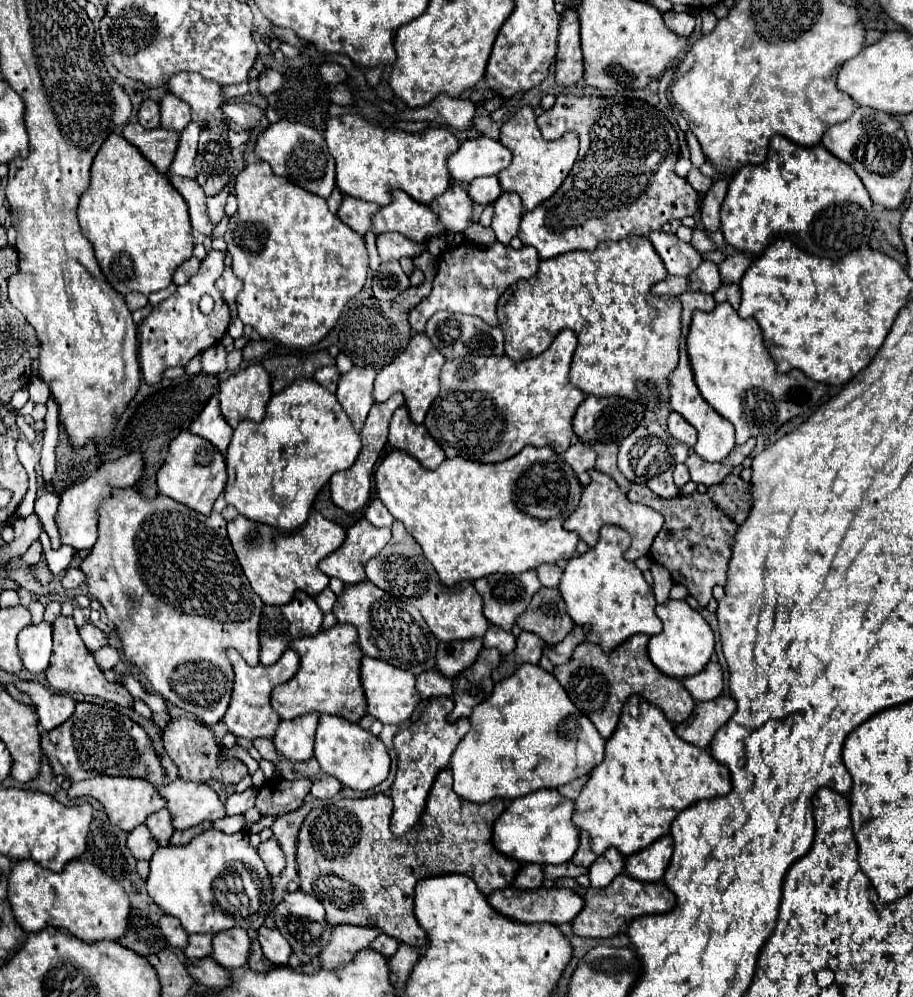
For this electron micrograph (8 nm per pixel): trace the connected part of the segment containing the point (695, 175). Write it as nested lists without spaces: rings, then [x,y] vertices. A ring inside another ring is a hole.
[[[692,167],[692,169],[688,171],[686,179],[688,179],[688,183],[690,183],[690,185],[692,185],[692,187],[694,187],[698,193],[706,193],[706,191],[712,187],[712,183],[714,183],[710,177],[702,175],[698,167]]]

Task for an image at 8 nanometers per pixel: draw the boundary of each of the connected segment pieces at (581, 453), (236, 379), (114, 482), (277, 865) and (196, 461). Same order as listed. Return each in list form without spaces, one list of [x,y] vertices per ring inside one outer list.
[[[574,443],[574,445],[564,453],[564,459],[566,459],[568,465],[572,465],[572,469],[574,469],[574,473],[578,475],[580,483],[582,483],[582,485],[588,485],[588,483],[590,483],[588,471],[594,469],[596,451],[594,451],[590,445]]]
[[[250,365],[220,383],[218,401],[226,423],[234,429],[242,419],[262,421],[270,399],[270,375],[262,365]]]
[[[128,453],[128,455],[122,455],[114,461],[102,463],[102,467],[92,471],[86,479],[78,481],[78,483],[70,485],[66,491],[62,491],[60,505],[54,515],[62,545],[70,545],[76,551],[92,549],[96,543],[96,509],[98,509],[100,499],[110,495],[112,487],[132,487],[134,483],[138,483],[142,477],[142,469],[144,469],[144,455],[142,453]]]
[[[274,837],[268,839],[268,841],[262,841],[262,843],[258,845],[258,855],[260,855],[262,861],[266,863],[270,877],[276,877],[278,871],[282,871],[284,865],[286,865],[284,851],[282,851],[280,843],[276,843]]]
[[[190,431],[180,433],[168,447],[164,465],[158,471],[158,493],[172,497],[174,501],[196,509],[202,515],[212,513],[212,505],[226,487],[226,463],[224,457],[212,443],[192,435]]]

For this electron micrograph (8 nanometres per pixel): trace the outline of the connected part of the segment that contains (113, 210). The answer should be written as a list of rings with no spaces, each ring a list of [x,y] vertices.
[[[116,133],[106,139],[92,163],[90,187],[80,195],[78,203],[78,221],[84,237],[94,243],[98,263],[106,279],[122,295],[130,291],[150,295],[168,287],[172,283],[174,269],[186,261],[194,249],[188,207],[182,195],[172,187],[172,183],[168,183],[168,175],[158,173],[156,167],[140,153],[140,149]]]

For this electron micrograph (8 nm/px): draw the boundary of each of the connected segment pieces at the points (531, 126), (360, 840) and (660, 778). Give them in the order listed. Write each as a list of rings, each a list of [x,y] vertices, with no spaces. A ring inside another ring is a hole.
[[[520,107],[500,129],[500,143],[512,149],[512,165],[500,171],[498,179],[504,191],[514,191],[520,195],[524,207],[532,211],[542,201],[552,197],[556,189],[562,185],[566,175],[570,173],[576,157],[578,157],[578,135],[576,133],[564,133],[560,139],[544,141],[538,127],[536,127],[536,115],[532,107]]]
[[[450,767],[436,777],[426,811],[416,827],[402,837],[390,831],[392,799],[384,793],[314,807],[298,835],[300,891],[314,895],[324,905],[332,927],[378,927],[402,943],[424,949],[428,947],[428,935],[414,915],[414,887],[420,879],[462,873],[472,877],[484,895],[512,887],[520,863],[504,857],[492,843],[494,821],[502,815],[504,807],[502,799],[482,805],[460,799],[452,791]]]
[[[632,695],[622,709],[620,723],[614,735],[606,741],[604,761],[590,773],[588,783],[576,799],[576,815],[572,821],[576,827],[590,833],[592,851],[596,855],[602,855],[608,847],[616,847],[624,857],[628,857],[646,849],[656,839],[668,835],[670,823],[680,811],[694,805],[696,801],[722,797],[730,789],[730,771],[724,765],[720,765],[708,751],[682,741],[674,733],[670,721],[666,719],[664,711],[660,711],[660,707],[648,703],[640,695]]]

